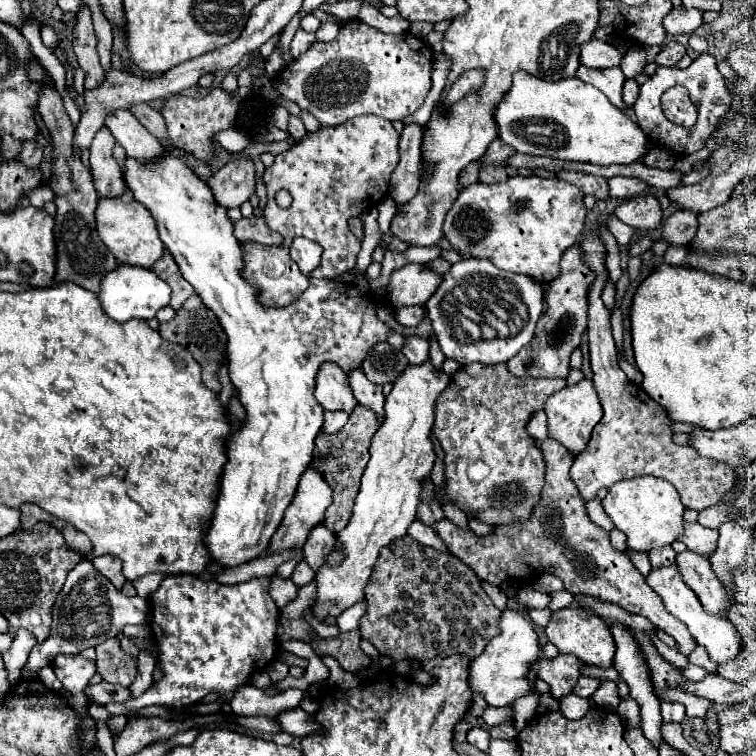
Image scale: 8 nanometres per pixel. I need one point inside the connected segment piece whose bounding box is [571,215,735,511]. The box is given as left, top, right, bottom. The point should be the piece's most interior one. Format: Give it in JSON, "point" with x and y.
{"point":[633,438]}

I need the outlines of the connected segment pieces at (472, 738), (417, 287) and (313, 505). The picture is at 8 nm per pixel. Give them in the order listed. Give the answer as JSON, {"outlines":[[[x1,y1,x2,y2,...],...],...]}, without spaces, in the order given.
{"outlines":[[[473,727,473,729,469,729,469,733,467,733,467,741,469,741,471,745,475,745,477,749,487,753,490,745,490,735,487,729]],[[409,263,391,273,391,283,387,293,395,307,401,305,425,305,429,297,437,291,443,277,435,273,429,265]],[[309,467,297,487,295,499,291,501,289,509,285,511,285,517,281,521,281,527,277,529,277,533,271,537,269,543,269,553,281,553,281,551,289,551,289,549,301,549,301,545,307,541,309,531,319,525,323,521,323,513,325,509,331,505,331,487,325,483,325,479,321,477,321,473,317,473,313,467]]]}

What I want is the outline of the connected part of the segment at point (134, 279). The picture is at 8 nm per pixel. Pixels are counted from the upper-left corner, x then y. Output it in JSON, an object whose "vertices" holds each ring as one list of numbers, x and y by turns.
{"vertices":[[119,265,115,271,107,273,101,281,101,293,99,301,103,305,103,311,115,319,115,321,129,321,129,319,151,319,155,313,169,305,171,301,171,287,159,279,151,269,141,267,129,267]]}

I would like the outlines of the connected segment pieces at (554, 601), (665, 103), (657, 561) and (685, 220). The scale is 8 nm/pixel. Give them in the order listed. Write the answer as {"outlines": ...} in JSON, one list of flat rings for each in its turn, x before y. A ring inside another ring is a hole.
{"outlines":[[[565,589,558,592,553,592,550,595,551,601,548,608,553,612,565,607,569,607,571,605,570,603,574,601,573,595,565,591]],[[675,85,663,93,661,107,663,107,663,113,667,119,677,117,677,107,681,105,681,99,687,99,687,91,681,85]],[[665,545,661,549,653,549,653,551,649,551,649,561,655,569,663,567,663,565,671,565,675,561,675,551,671,545]],[[675,211,663,225,663,239,669,245,687,247,693,241,697,227,697,213,693,215,693,211]]]}

